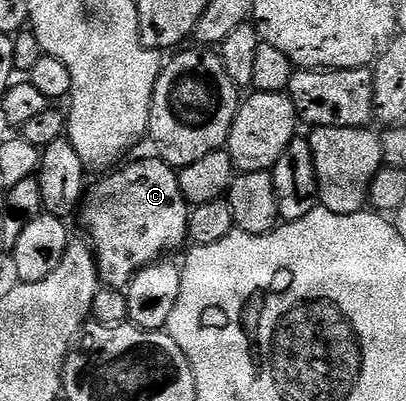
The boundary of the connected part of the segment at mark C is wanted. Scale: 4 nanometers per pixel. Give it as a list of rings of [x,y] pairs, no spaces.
[[[150,154],[146,160],[133,160],[122,163],[116,170],[102,175],[97,185],[90,187],[83,197],[83,207],[80,209],[79,217],[85,223],[85,228],[89,231],[88,239],[91,241],[91,247],[97,257],[97,273],[101,276],[102,285],[118,290],[128,289],[129,283],[137,272],[142,272],[148,264],[155,264],[166,254],[173,254],[176,248],[184,249],[189,240],[189,210],[190,204],[183,198],[183,190],[179,190],[179,178],[177,177],[178,169],[173,168],[167,162],[163,162],[156,155]]]

